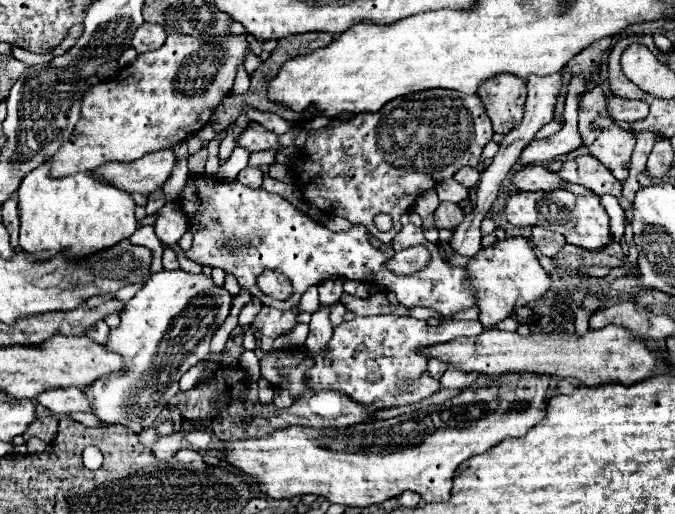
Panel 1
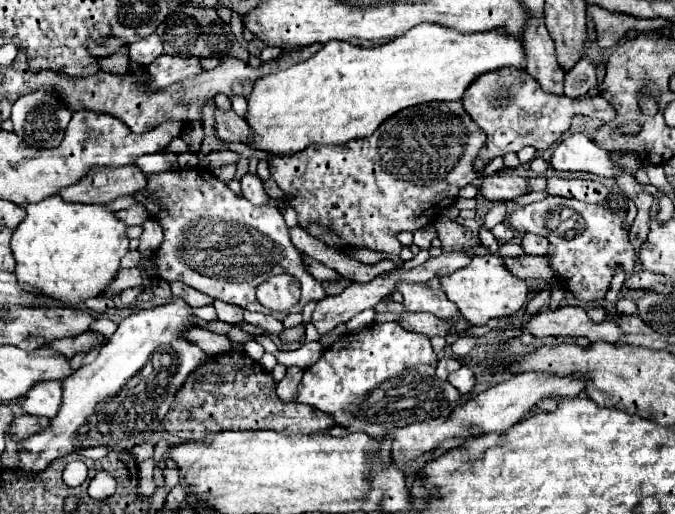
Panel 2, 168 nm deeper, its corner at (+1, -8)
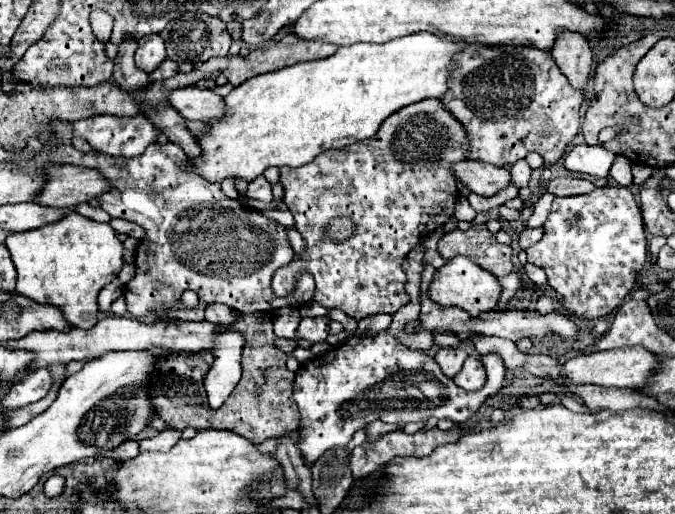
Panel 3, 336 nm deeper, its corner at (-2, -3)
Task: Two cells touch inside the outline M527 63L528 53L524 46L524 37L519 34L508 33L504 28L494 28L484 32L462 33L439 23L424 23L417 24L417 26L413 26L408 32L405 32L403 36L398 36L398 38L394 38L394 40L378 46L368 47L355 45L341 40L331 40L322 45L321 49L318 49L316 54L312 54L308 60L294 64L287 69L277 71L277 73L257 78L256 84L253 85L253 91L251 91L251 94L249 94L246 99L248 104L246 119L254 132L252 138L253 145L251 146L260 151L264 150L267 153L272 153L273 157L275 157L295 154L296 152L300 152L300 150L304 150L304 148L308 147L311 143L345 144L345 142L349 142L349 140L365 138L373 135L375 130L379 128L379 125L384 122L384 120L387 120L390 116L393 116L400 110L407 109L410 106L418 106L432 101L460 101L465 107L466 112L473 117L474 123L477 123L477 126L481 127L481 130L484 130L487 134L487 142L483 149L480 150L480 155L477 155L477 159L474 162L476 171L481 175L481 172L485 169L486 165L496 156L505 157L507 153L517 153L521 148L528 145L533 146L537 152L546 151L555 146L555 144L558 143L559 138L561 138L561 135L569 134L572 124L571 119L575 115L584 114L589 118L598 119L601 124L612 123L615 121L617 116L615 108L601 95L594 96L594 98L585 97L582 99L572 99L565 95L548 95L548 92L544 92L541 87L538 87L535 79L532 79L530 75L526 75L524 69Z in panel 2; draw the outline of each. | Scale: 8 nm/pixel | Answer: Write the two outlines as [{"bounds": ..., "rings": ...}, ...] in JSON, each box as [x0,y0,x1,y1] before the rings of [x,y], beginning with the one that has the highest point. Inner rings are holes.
[{"bounds":[246,23,528,157],"rings":[[[439,23],[417,24],[405,32],[403,36],[398,36],[390,42],[380,44],[378,46],[361,46],[341,40],[331,40],[322,45],[316,54],[312,54],[308,60],[294,64],[287,69],[277,71],[266,76],[257,78],[256,84],[253,85],[253,91],[247,97],[248,110],[246,113],[247,123],[253,129],[254,136],[252,138],[253,148],[267,153],[272,153],[273,157],[295,154],[304,150],[311,143],[316,144],[345,144],[349,140],[357,138],[365,138],[373,135],[379,125],[397,114],[400,110],[407,109],[410,106],[418,106],[426,102],[432,101],[461,101],[465,91],[473,84],[475,79],[480,79],[481,75],[488,75],[490,72],[500,71],[501,68],[512,67],[518,71],[524,71],[528,63],[528,53],[524,46],[524,37],[519,34],[508,33],[504,28],[489,29],[484,32],[462,33],[456,29],[447,27]]]},{"bounds":[461,67,617,175],"rings":[[[506,67],[500,71],[481,75],[469,86],[462,96],[461,104],[465,107],[474,123],[487,134],[487,142],[474,162],[476,171],[481,175],[486,165],[496,156],[505,157],[507,153],[517,153],[524,146],[533,146],[537,152],[546,151],[558,143],[561,135],[569,134],[572,118],[584,114],[595,118],[600,123],[612,123],[617,112],[601,95],[572,99],[568,96],[548,95],[538,87],[535,79],[526,75],[526,71]]]}]

